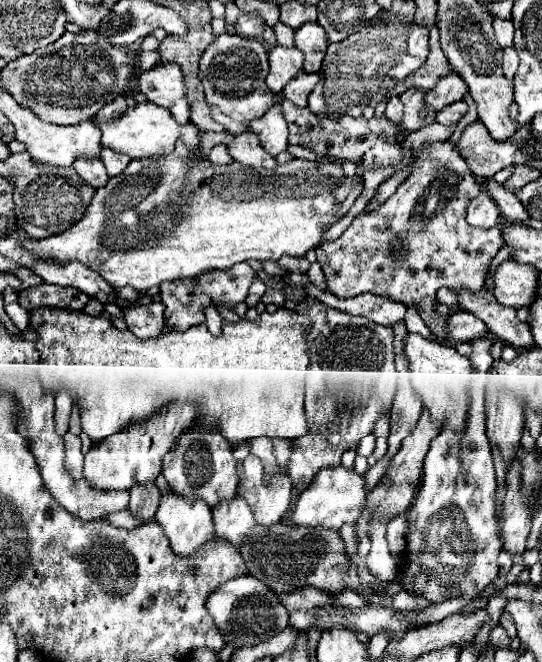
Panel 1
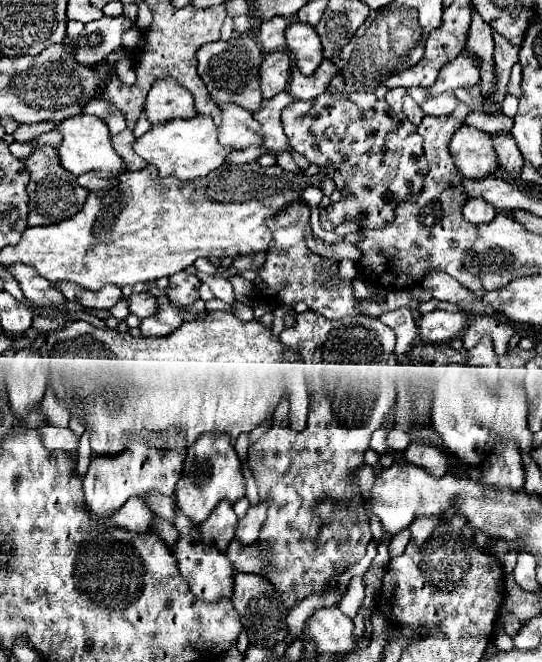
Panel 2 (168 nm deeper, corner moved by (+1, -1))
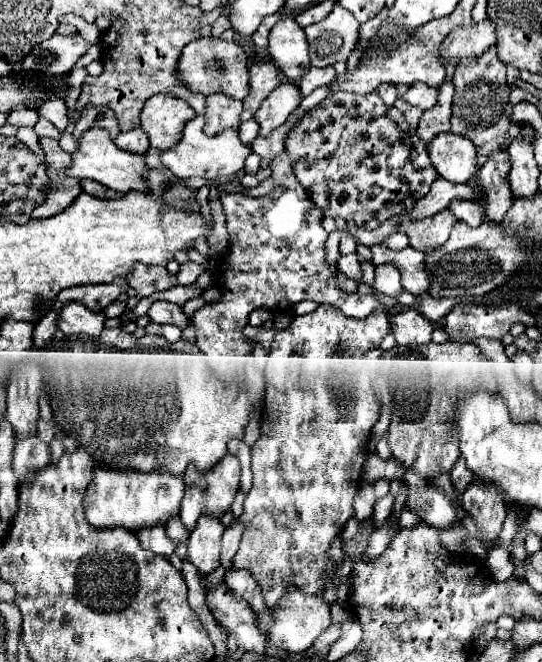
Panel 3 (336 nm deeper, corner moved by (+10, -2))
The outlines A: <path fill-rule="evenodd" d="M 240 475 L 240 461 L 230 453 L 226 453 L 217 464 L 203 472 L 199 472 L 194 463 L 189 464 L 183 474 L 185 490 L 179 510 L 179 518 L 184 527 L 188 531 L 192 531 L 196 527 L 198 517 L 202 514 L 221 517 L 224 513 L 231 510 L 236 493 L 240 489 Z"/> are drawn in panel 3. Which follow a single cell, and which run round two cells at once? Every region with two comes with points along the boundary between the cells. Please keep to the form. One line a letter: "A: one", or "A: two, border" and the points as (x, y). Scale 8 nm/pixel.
A: one

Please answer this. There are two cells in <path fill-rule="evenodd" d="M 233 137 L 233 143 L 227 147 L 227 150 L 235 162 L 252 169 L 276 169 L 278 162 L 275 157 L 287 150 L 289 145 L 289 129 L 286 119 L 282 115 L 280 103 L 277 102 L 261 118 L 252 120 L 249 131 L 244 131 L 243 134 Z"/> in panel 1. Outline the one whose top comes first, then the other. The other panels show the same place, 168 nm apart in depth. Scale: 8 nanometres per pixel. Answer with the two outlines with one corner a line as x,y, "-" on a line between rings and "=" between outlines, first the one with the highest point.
279,102
272,106
264,116
252,120
249,131
257,136
261,148
264,148
269,156
276,157
288,148
289,129
=
244,131
239,136
233,136
233,143
227,147
228,153
235,162
252,169
274,170
278,167
275,157
269,156
260,141
251,131

